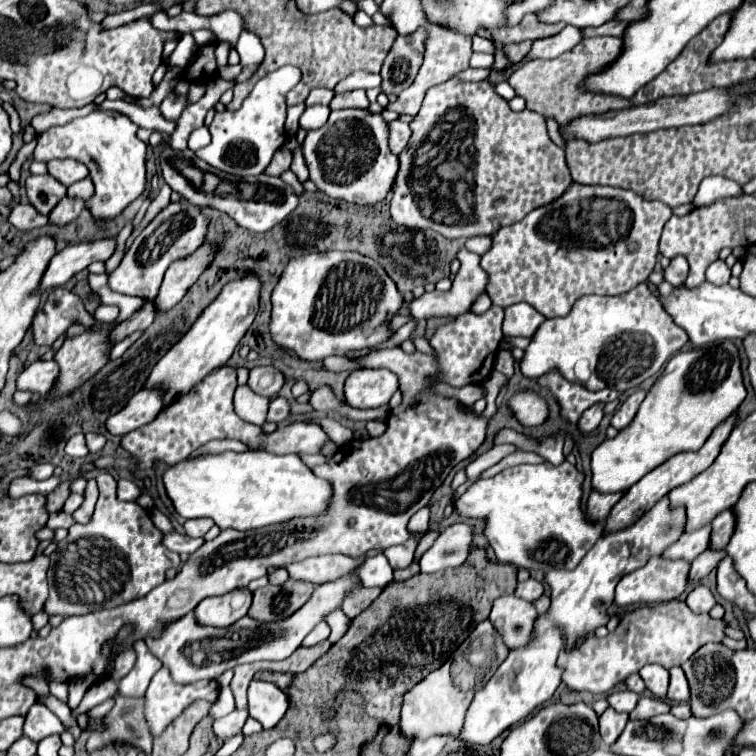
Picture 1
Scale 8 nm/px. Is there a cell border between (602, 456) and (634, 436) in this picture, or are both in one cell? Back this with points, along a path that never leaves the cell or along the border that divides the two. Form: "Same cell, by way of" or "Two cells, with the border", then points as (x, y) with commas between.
Same cell, by way of (613, 456)

